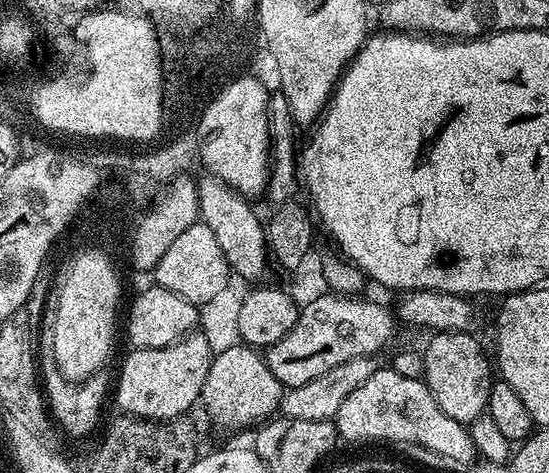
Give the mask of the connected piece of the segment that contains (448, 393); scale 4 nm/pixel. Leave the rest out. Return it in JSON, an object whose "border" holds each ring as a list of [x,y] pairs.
{"border":[[[438,332],[433,335],[434,338],[427,346],[424,346],[424,368],[426,373],[424,381],[426,386],[432,392],[432,396],[436,400],[436,404],[440,404],[440,408],[444,408],[444,413],[452,416],[452,420],[469,424],[472,420],[483,417],[487,413],[486,405],[490,399],[491,379],[486,379],[489,376],[490,370],[492,374],[492,362],[486,359],[486,354],[482,351],[480,343],[474,339],[473,333],[467,332]]]}

